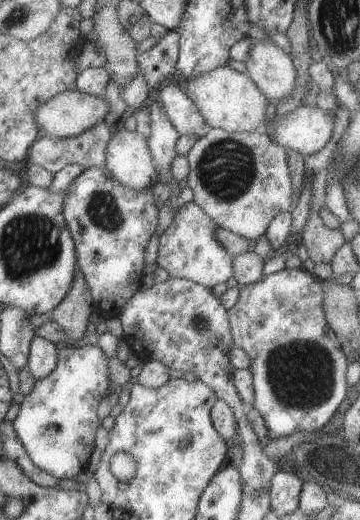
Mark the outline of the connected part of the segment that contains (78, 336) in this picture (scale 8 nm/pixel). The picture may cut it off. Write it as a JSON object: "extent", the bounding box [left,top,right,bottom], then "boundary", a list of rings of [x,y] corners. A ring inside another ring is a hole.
{"extent":[51,267,93,347],"boundary":[[[77,267],[64,299],[51,309],[51,319],[65,331],[67,345],[73,347],[84,342],[88,316],[93,310],[90,290]]]}

